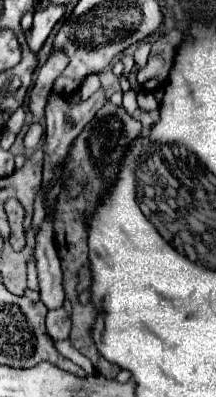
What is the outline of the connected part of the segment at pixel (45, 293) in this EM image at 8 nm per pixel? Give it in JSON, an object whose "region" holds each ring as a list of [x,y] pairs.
{"region":[[[52,218],[42,222],[42,228],[36,236],[36,268],[40,282],[40,300],[48,310],[58,310],[64,302],[62,290],[62,268],[54,244]]]}

